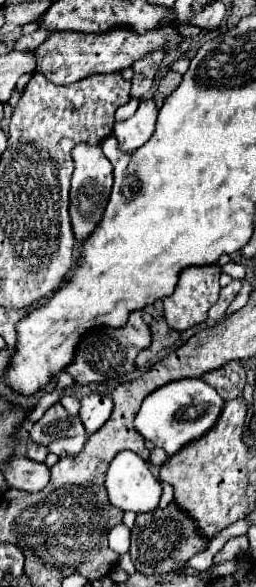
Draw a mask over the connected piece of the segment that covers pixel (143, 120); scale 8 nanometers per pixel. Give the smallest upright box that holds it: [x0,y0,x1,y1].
[113,99,157,153]

